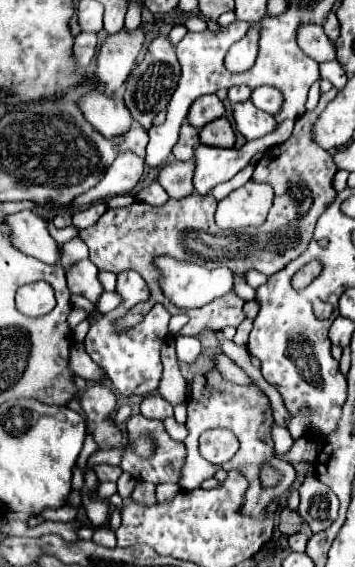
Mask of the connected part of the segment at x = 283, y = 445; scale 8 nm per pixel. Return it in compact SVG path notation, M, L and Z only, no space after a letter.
M275 422L272 429L272 439L275 451L280 454L286 453L294 443L288 428L282 427Z

